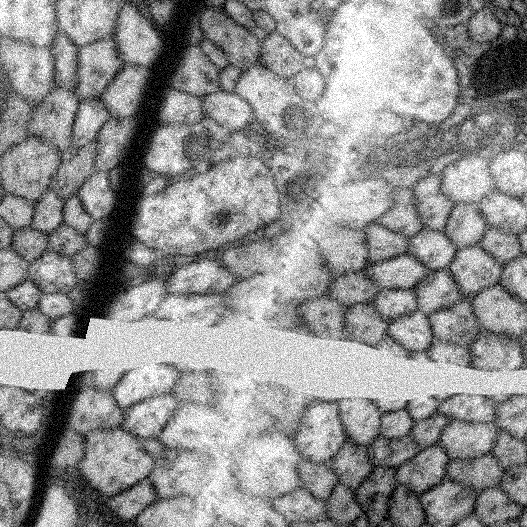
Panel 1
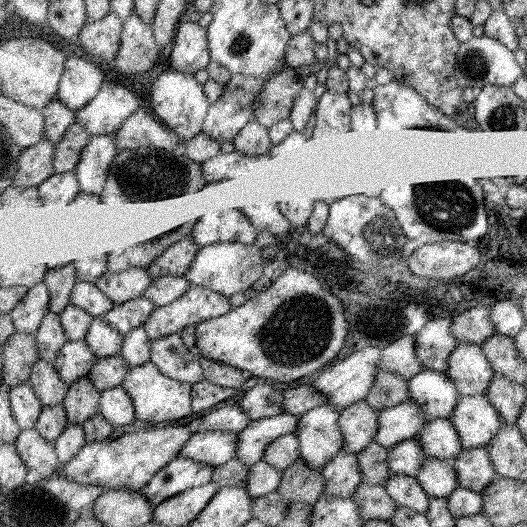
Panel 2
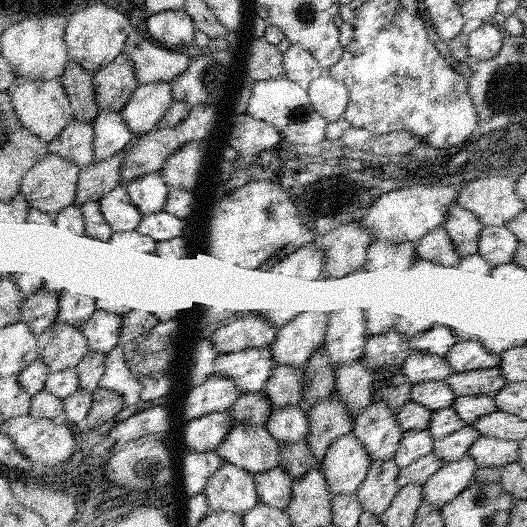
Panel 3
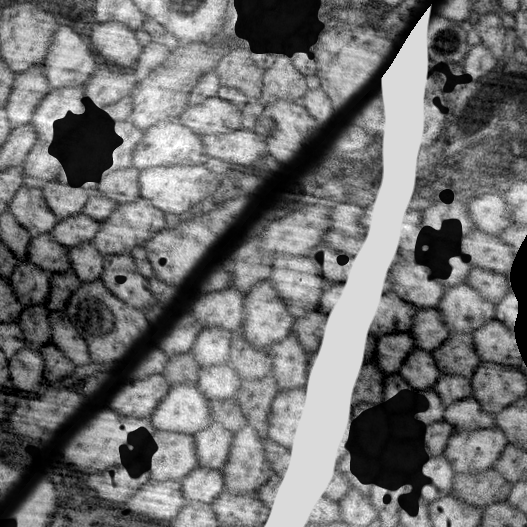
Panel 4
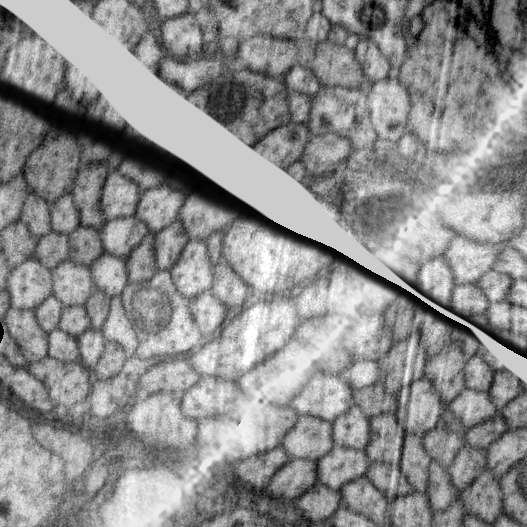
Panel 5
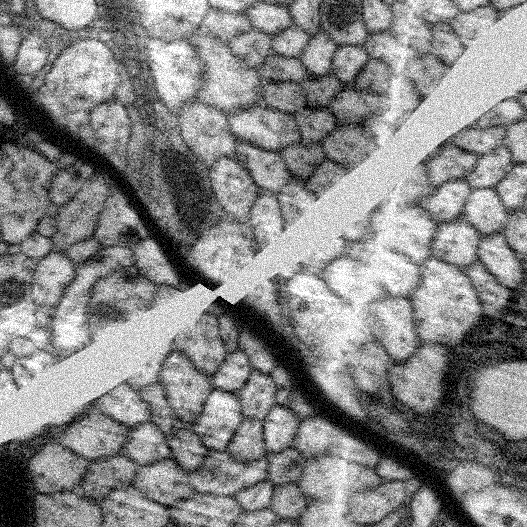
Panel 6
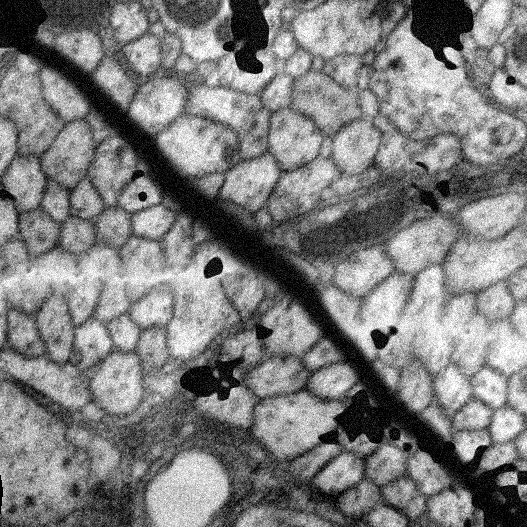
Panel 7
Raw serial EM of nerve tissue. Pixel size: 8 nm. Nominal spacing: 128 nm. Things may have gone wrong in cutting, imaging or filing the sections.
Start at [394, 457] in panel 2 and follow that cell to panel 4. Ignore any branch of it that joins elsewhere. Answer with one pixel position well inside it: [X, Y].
[392, 351]

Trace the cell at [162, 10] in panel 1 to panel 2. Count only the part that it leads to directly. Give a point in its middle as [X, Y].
[179, 103]

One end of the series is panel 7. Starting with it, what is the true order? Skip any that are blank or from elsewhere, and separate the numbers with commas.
7, 6, 5, 3, 1, 4, 2

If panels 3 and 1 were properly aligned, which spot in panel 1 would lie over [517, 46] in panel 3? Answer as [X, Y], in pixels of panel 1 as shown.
[516, 29]

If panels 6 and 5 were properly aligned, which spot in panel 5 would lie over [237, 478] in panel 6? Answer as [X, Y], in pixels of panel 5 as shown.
[89, 186]

